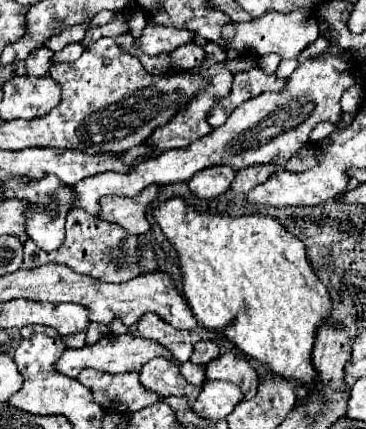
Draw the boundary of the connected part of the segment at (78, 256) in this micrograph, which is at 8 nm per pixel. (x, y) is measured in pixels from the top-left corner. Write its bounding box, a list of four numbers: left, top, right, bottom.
[22,209,140,283]

